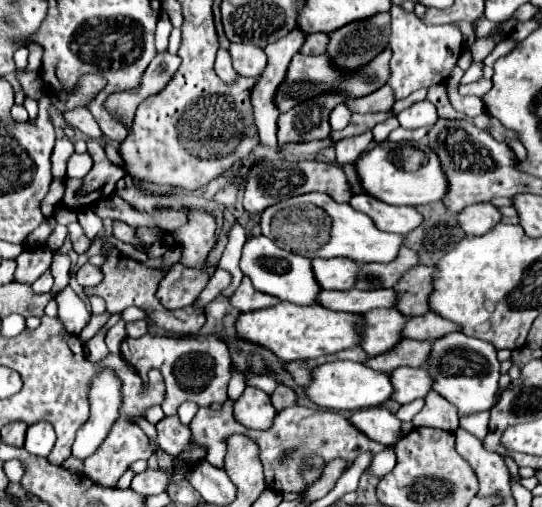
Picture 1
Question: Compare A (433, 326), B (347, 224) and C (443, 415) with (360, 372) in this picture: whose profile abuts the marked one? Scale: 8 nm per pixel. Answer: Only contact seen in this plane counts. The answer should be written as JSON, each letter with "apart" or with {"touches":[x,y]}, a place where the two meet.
{"A":"apart","B":"apart","C":"apart"}

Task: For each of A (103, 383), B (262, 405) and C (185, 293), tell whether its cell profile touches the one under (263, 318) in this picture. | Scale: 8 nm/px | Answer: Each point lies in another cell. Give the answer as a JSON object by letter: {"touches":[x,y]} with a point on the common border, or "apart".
{"A":"apart","B":"apart","C":"apart"}

